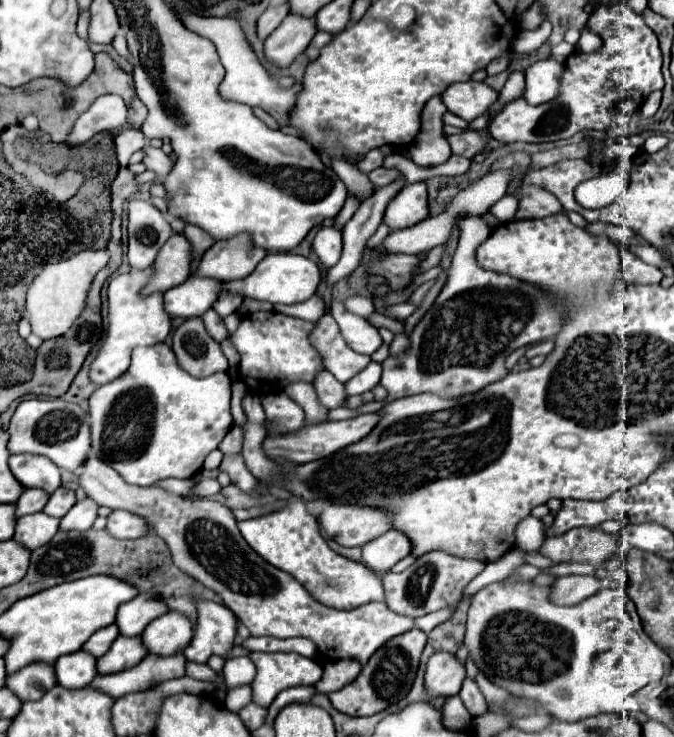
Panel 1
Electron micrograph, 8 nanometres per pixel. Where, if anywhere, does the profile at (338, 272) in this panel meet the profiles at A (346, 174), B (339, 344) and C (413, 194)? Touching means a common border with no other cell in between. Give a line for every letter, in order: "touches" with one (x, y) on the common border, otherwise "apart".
A: touches (370, 194)
B: apart
C: touches (390, 201)

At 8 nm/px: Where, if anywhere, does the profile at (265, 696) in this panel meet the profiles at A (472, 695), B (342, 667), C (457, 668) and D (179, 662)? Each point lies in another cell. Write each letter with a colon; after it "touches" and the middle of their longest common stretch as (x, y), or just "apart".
A: apart
B: touches (322, 674)
C: apart
D: apart

